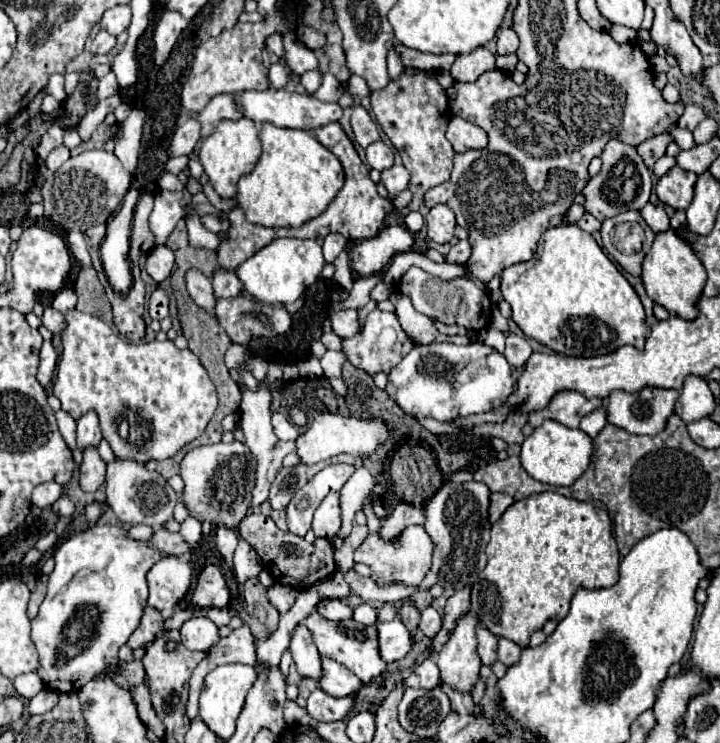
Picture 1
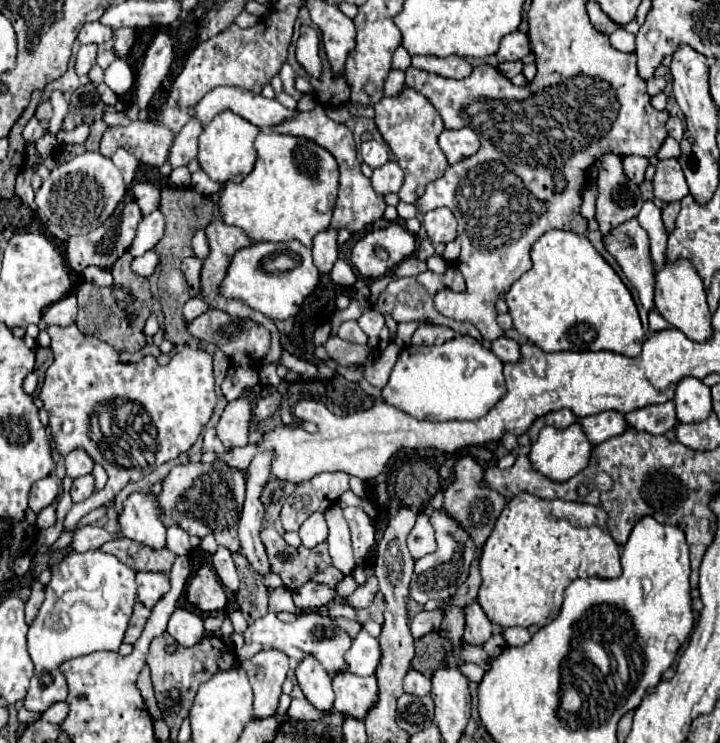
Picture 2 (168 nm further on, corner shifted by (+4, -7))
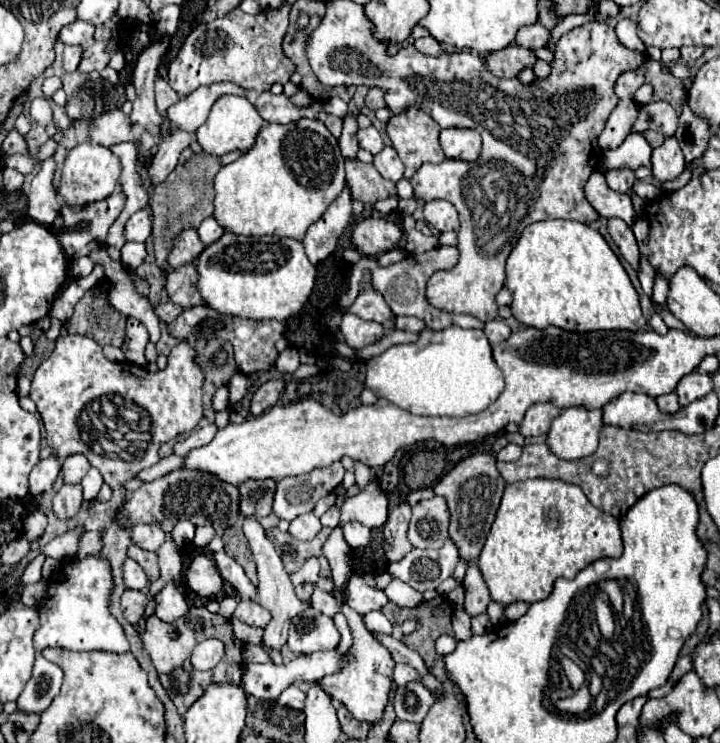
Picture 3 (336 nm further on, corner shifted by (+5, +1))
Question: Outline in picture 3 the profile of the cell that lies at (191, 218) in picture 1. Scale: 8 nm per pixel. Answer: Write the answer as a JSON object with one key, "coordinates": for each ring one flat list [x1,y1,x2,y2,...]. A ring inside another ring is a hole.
{"coordinates":[[209,217,209,219,205,219,205,221,201,223,201,227,197,229,197,233,199,233,201,241,203,241,205,245,209,245,209,243,215,243,215,241,223,235,223,227,221,227,213,217]]}

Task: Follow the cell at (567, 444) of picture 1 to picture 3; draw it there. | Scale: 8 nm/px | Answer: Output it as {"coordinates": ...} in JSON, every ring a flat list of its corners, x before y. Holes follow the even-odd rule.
{"coordinates":[[569,407,569,409,563,409,563,413,551,423,551,429,547,433,545,443,553,451,553,455,557,455,559,459,577,461,577,459,593,455,593,451,597,449,597,439,599,439,601,427,603,427,601,409,587,411,583,407]]}

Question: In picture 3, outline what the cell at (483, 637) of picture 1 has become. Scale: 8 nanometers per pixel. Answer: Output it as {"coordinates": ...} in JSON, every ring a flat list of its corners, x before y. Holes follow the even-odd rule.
{"coordinates":[[471,563,467,567,463,587,465,587,465,611,471,617,485,613,487,605,491,603,491,597,489,597,489,589,487,589,483,577,481,577,481,571,479,571,477,563]]}

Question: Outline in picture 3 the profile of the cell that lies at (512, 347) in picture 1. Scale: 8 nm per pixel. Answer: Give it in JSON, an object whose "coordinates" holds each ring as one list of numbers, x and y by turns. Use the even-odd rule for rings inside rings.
{"coordinates":[[493,319,493,321,485,323,485,335,491,345,497,345,497,343,503,343,505,339,509,339,511,329,503,319]]}

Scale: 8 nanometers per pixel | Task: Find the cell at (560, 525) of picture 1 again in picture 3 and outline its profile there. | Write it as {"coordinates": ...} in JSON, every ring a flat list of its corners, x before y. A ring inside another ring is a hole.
{"coordinates":[[525,479,505,487,501,505,497,509,497,517,487,535,485,547,477,559,477,565,483,573,483,579,489,587,491,599,499,605,511,605,517,601,537,603,547,599,553,591,553,583,559,577,573,579,581,569,589,563,603,557,619,557,623,553,619,521,593,507,585,493,571,483,563,483,557,479]]}

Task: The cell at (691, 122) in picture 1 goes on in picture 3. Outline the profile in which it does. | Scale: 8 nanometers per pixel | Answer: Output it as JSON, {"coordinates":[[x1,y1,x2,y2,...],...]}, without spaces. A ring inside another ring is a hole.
{"coordinates":[[651,101,647,105,641,105,637,123,633,123,631,133,643,133,647,129,663,135,673,135,677,129,675,109,665,101]]}

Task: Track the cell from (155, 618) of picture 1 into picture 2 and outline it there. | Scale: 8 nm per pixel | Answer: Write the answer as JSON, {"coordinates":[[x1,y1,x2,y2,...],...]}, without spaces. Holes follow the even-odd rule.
{"coordinates":[[140,601,134,605,134,613,130,617,130,623,128,623,128,629,126,629,126,635,124,635,124,643,136,643,142,629,144,629,144,623,146,619,150,617,150,609,144,607]]}

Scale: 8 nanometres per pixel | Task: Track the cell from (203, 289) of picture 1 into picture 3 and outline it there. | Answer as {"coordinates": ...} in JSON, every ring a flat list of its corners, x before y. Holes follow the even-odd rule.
{"coordinates":[[189,229,189,231,183,231,177,241,175,241,175,247,171,249,169,253,169,263,173,269,185,265,185,263,191,263,197,259,197,255,205,249,205,245,201,243,197,231]]}

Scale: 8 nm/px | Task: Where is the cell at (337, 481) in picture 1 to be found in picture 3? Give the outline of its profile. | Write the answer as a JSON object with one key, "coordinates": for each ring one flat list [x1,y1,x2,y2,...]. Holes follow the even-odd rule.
{"coordinates":[[333,463,323,469,313,469,311,473,299,477,285,477,277,483,273,511,281,519,295,519,301,513,313,511,315,503,329,495,341,481,345,469,341,463]]}

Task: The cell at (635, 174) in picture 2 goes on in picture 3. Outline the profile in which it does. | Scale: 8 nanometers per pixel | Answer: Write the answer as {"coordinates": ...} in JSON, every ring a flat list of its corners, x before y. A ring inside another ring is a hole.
{"coordinates":[[611,169,605,173,605,179,607,179,607,185,617,191,617,193,629,193,631,187,633,187,633,181,635,181,635,173,633,169]]}

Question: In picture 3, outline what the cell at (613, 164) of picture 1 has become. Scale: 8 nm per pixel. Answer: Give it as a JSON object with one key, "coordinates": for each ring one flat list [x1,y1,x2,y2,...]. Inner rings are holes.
{"coordinates":[[609,219,607,231,609,231,611,239,615,241,615,245,619,247,621,255,631,263,631,267,639,269,639,247,637,247,633,231,627,227,627,223,623,219]]}

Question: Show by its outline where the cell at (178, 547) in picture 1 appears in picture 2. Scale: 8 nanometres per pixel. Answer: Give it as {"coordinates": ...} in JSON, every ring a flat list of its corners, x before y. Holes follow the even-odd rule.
{"coordinates":[[126,537,108,541,100,547,104,553,110,553,118,557,124,565,128,565,134,571,154,571,154,573,166,573,170,571,176,555,170,549,150,549,146,545,134,543]]}

